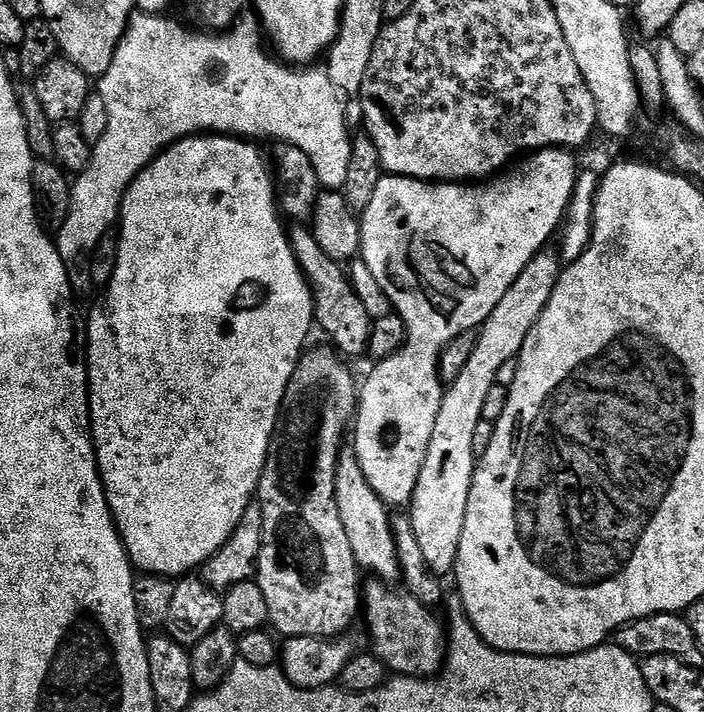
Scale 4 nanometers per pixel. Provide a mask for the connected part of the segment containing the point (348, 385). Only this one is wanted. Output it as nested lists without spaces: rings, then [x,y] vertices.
[[[309,347],[294,370],[284,395],[282,412],[287,419],[276,429],[276,449],[269,455],[258,489],[258,503],[264,515],[264,541],[254,579],[258,586],[262,586],[262,594],[270,610],[269,625],[284,638],[343,637],[344,631],[355,622],[356,616],[358,620],[362,608],[361,573],[354,558],[354,550],[350,550],[350,538],[346,538],[346,529],[342,526],[336,501],[336,471],[340,453],[345,447],[344,435],[347,432],[349,435],[350,425],[356,419],[358,380],[352,377],[351,370],[344,365],[345,357],[335,347],[327,347]]]

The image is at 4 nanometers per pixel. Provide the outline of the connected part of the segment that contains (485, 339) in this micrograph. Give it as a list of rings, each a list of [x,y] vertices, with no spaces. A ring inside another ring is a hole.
[[[537,258],[528,263],[528,269],[516,279],[516,285],[512,287],[511,298],[498,302],[490,318],[479,329],[474,354],[470,354],[470,362],[466,362],[456,381],[447,385],[442,406],[438,410],[438,418],[434,422],[434,434],[430,434],[430,450],[426,450],[426,462],[422,462],[422,474],[418,474],[418,486],[412,495],[410,515],[414,534],[418,534],[418,543],[422,545],[422,555],[425,556],[426,562],[430,562],[430,570],[434,570],[441,578],[447,577],[447,572],[449,575],[455,569],[458,546],[462,542],[462,530],[466,526],[466,506],[470,502],[470,486],[478,463],[478,457],[474,454],[474,430],[482,420],[482,406],[486,403],[486,394],[490,386],[494,386],[501,379],[503,367],[519,357],[528,331],[535,328],[536,323],[540,321],[540,315],[548,305],[552,287],[560,278],[562,268],[559,263],[548,265],[542,261],[543,259]]]

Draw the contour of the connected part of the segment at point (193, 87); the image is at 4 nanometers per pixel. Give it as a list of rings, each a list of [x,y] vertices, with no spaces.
[[[252,10],[245,11],[231,28],[219,34],[209,34],[204,30],[187,32],[178,21],[168,18],[155,12],[133,11],[114,54],[114,62],[110,62],[110,70],[99,77],[98,92],[106,102],[110,123],[106,125],[106,134],[92,145],[90,166],[72,180],[70,214],[66,214],[66,222],[54,236],[56,248],[65,262],[73,262],[87,252],[88,255],[95,253],[104,236],[111,233],[119,221],[120,203],[134,178],[151,160],[186,136],[219,134],[247,138],[252,142],[259,141],[259,136],[269,136],[272,142],[293,144],[298,146],[298,150],[306,150],[325,189],[340,190],[344,187],[353,133],[344,113],[345,101],[323,67],[289,66],[271,51],[268,53],[264,49],[266,36],[262,31],[262,21]]]

